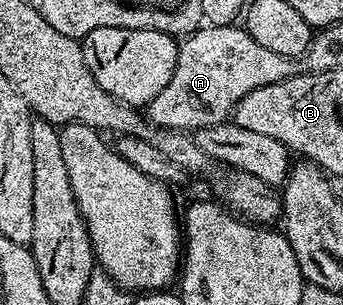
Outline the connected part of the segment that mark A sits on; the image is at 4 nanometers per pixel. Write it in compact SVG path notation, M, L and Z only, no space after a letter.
M201 26L179 45L179 50L170 82L166 82L158 98L146 105L148 119L179 132L191 133L198 128L225 123L246 94L260 86L282 82L298 71L293 57L266 50L266 46L250 38L243 26Z

